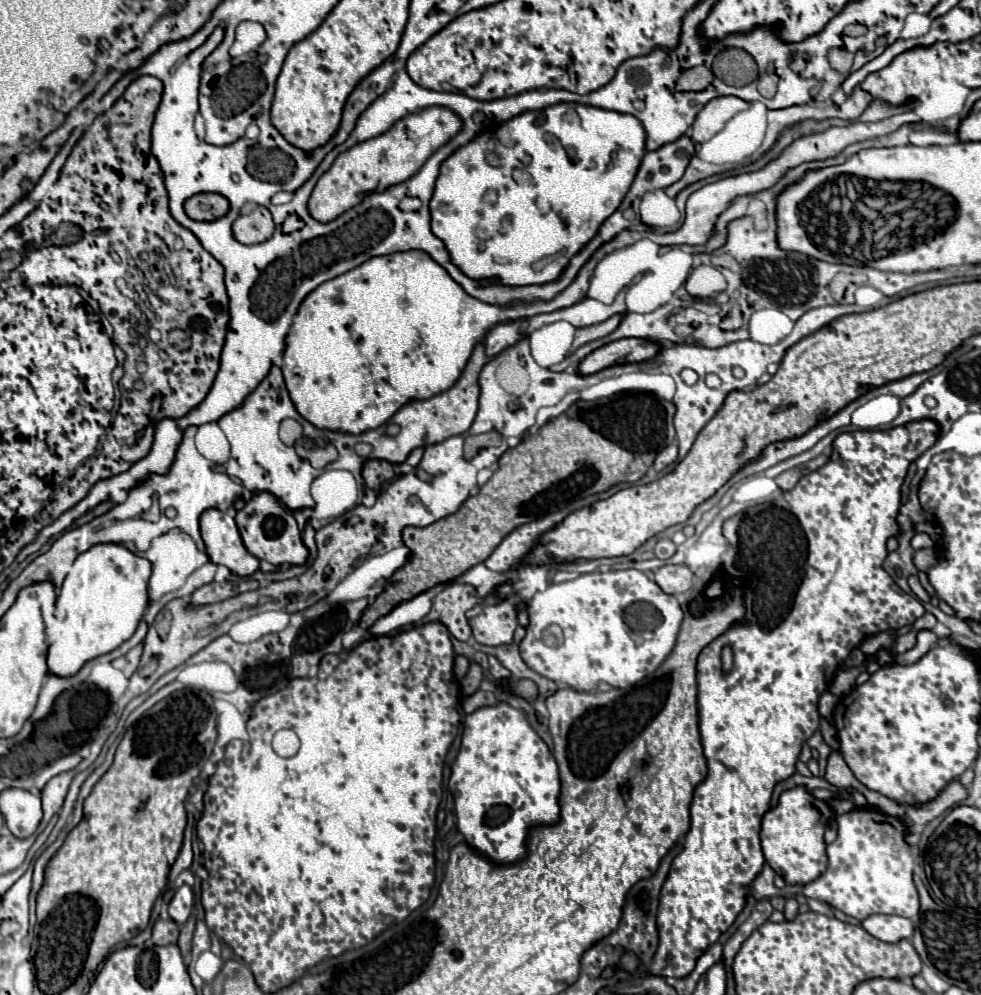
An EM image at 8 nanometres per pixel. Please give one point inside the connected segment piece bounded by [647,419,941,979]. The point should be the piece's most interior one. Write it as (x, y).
(813, 558)

